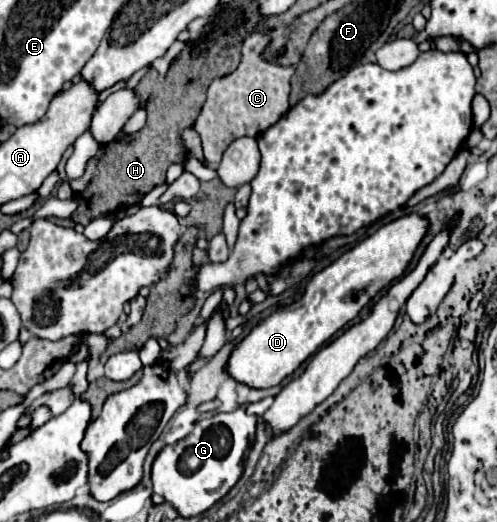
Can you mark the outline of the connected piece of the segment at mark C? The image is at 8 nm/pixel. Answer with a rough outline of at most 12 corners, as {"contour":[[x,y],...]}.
{"contour":[[266,32],[236,72],[212,80],[194,124],[204,158],[258,136],[290,108],[294,68],[262,60]]}

